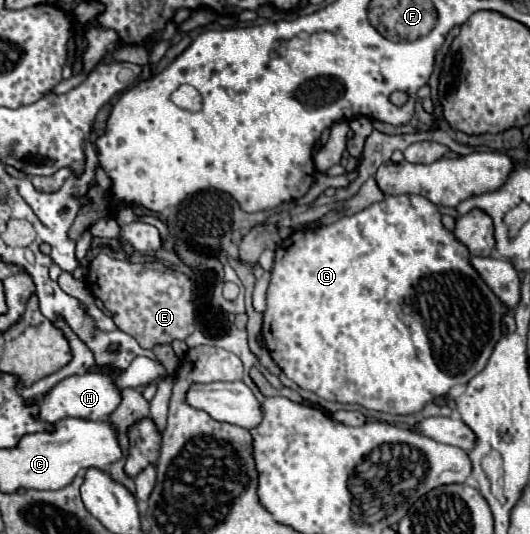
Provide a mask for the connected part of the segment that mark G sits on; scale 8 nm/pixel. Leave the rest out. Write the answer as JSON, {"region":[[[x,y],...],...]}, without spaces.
{"region":[[[394,195],[370,205],[360,213],[346,215],[332,225],[294,231],[292,237],[288,239],[290,245],[276,249],[276,259],[270,271],[270,283],[266,291],[262,337],[272,359],[278,363],[278,367],[288,379],[292,379],[300,389],[312,391],[326,401],[360,405],[364,409],[382,411],[390,415],[410,415],[422,411],[426,403],[444,397],[454,385],[468,383],[474,375],[478,375],[486,367],[498,339],[502,337],[502,317],[508,307],[500,303],[500,299],[496,299],[494,291],[472,267],[468,249],[454,237],[452,231],[448,231],[442,225],[440,219],[442,215],[438,207],[434,203],[428,203],[428,199],[420,195]]]}

